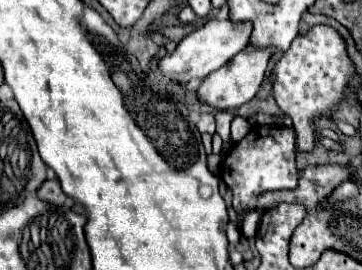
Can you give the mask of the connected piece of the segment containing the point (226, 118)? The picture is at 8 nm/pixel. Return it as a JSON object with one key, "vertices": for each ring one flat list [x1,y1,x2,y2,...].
{"vertices":[[215,112,215,120,217,120,217,134,223,138,223,142,229,142,229,126,231,126,231,120,235,116,231,112]]}

